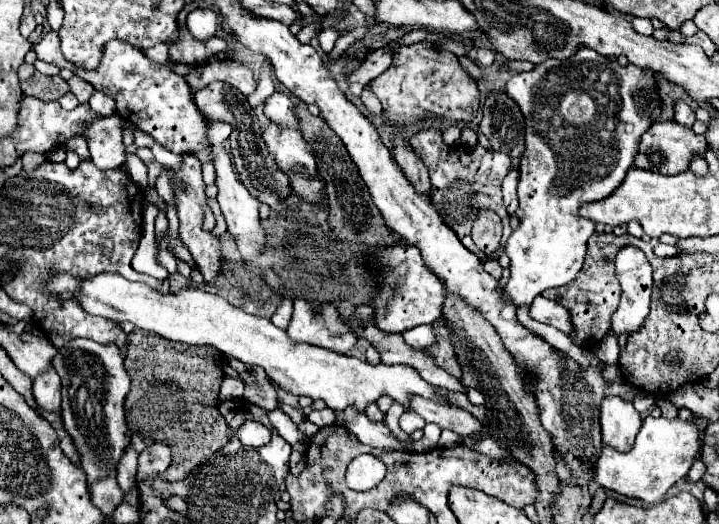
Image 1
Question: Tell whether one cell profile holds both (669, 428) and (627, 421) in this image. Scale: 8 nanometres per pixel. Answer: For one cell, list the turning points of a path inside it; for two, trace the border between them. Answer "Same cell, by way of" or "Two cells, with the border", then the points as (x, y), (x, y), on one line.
Two cells, with the border (602, 444), (610, 445), (617, 449), (617, 451), (630, 451), (635, 444), (642, 421)

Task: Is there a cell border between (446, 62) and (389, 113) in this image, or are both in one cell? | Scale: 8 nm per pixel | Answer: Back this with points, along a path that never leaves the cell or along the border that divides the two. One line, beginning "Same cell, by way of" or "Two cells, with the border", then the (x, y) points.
Same cell, by way of (432, 78), (395, 106)

